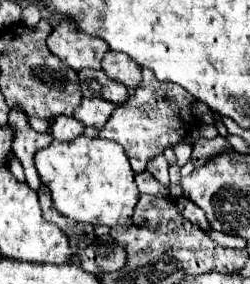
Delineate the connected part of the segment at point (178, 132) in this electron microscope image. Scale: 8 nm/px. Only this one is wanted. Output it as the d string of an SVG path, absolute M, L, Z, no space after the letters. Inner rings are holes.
M142 69L142 85L134 91L134 95L128 97L128 107L116 107L104 129L100 129L100 137L120 143L126 151L132 171L142 173L148 159L164 153L164 149L174 147L186 137L194 119L194 101L196 99L192 99L188 91L176 83L162 83L152 75L152 71Z

